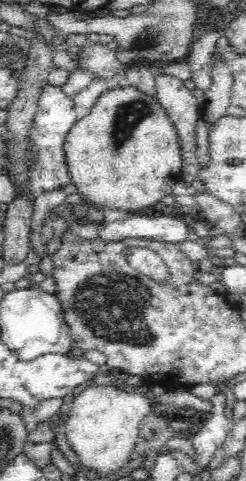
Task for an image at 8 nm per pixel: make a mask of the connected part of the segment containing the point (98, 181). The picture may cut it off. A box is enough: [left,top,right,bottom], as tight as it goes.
[65,86,182,214]

